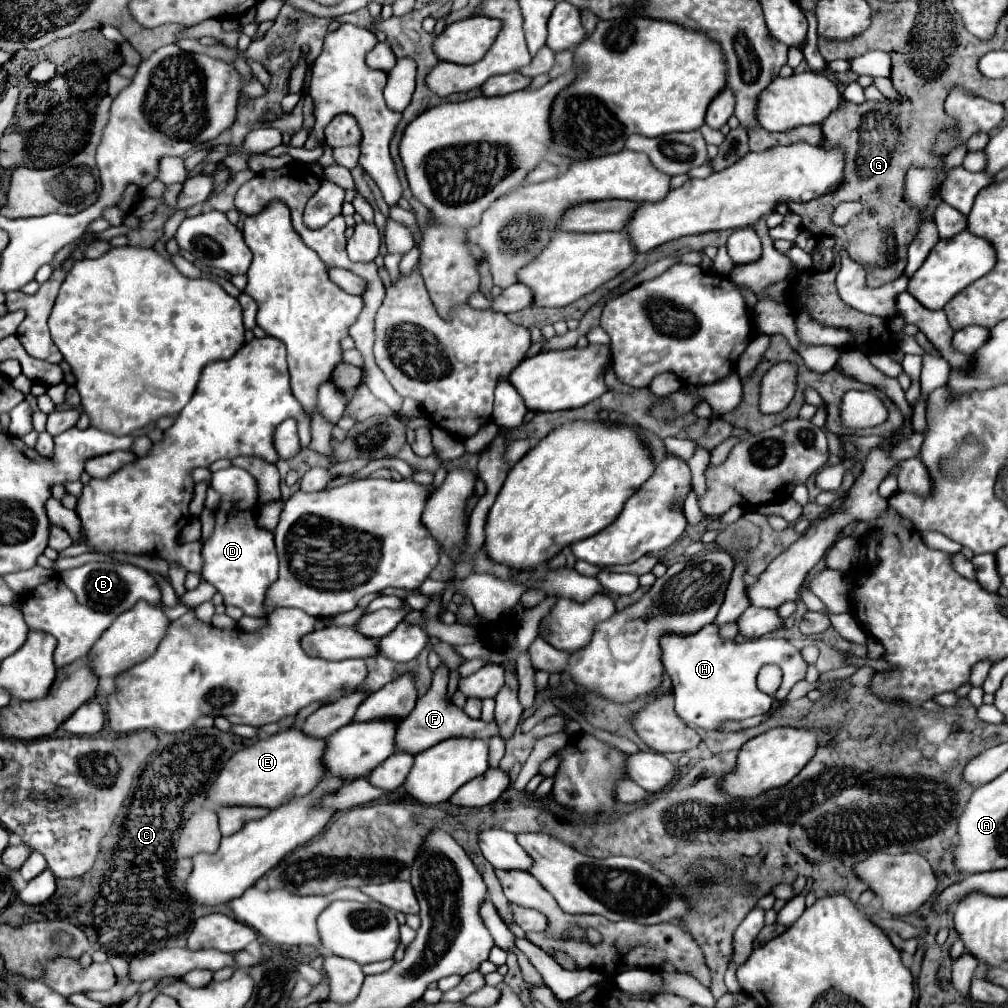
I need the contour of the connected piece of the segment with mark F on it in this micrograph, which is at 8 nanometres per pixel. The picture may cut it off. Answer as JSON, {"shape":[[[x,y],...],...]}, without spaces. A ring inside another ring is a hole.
{"shape":[[[439,664],[437,670],[433,672],[433,684],[431,684],[429,692],[423,698],[419,698],[413,712],[397,724],[397,734],[395,734],[397,750],[417,754],[417,752],[423,752],[423,750],[435,746],[437,742],[447,740],[447,738],[457,738],[457,736],[463,736],[463,738],[491,738],[491,736],[499,734],[499,728],[497,728],[495,720],[491,720],[491,722],[485,722],[481,718],[473,720],[447,698],[447,674],[449,674],[449,668],[445,664]]]}

